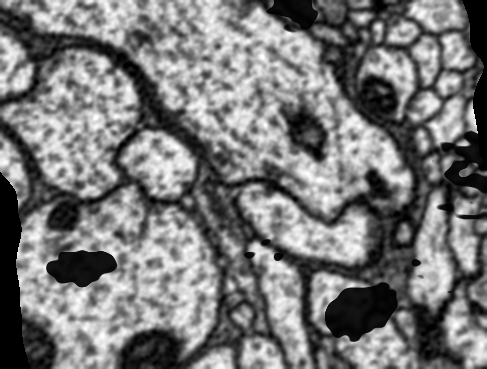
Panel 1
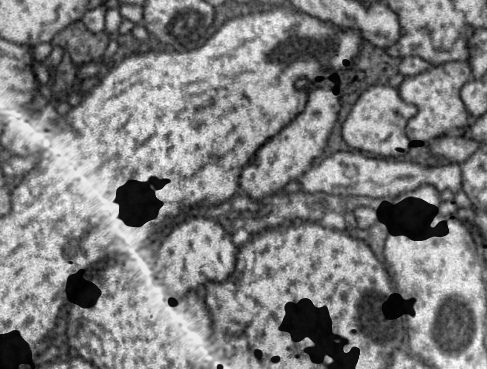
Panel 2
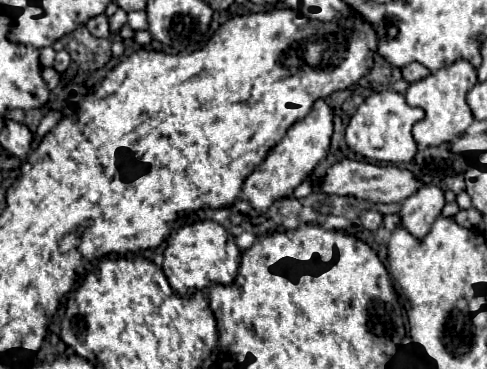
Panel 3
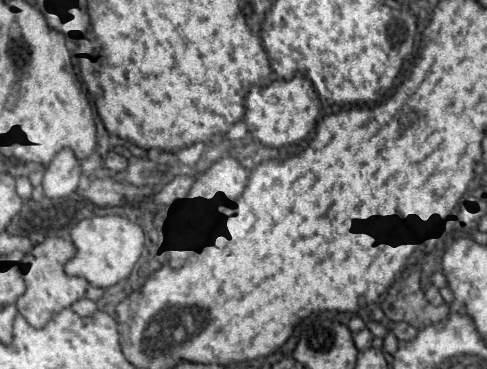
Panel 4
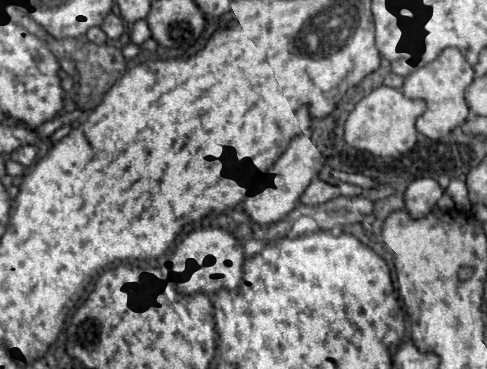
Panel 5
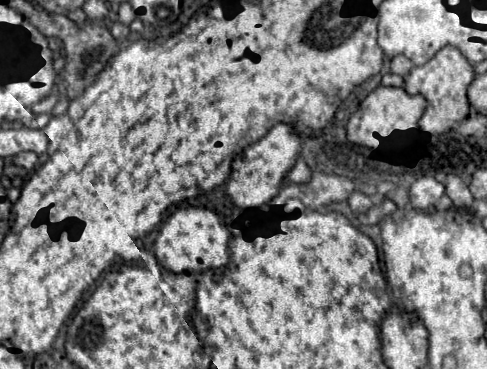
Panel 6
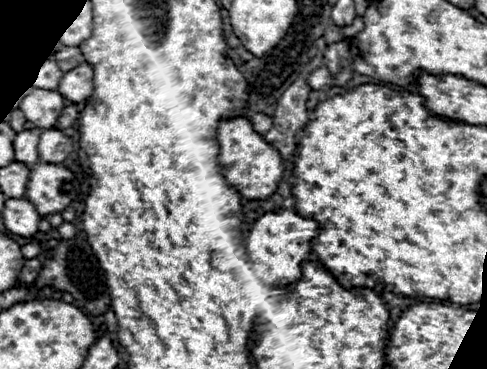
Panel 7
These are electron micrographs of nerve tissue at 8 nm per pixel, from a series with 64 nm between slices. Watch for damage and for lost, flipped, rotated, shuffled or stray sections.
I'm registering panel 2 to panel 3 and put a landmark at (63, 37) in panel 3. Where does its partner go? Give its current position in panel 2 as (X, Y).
(59, 33)

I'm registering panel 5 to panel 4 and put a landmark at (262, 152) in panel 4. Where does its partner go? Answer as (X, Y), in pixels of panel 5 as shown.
(230, 225)

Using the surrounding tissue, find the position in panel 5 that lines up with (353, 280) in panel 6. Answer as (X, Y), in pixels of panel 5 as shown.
(367, 300)

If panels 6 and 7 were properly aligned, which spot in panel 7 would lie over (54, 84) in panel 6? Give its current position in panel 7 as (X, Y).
(85, 315)

